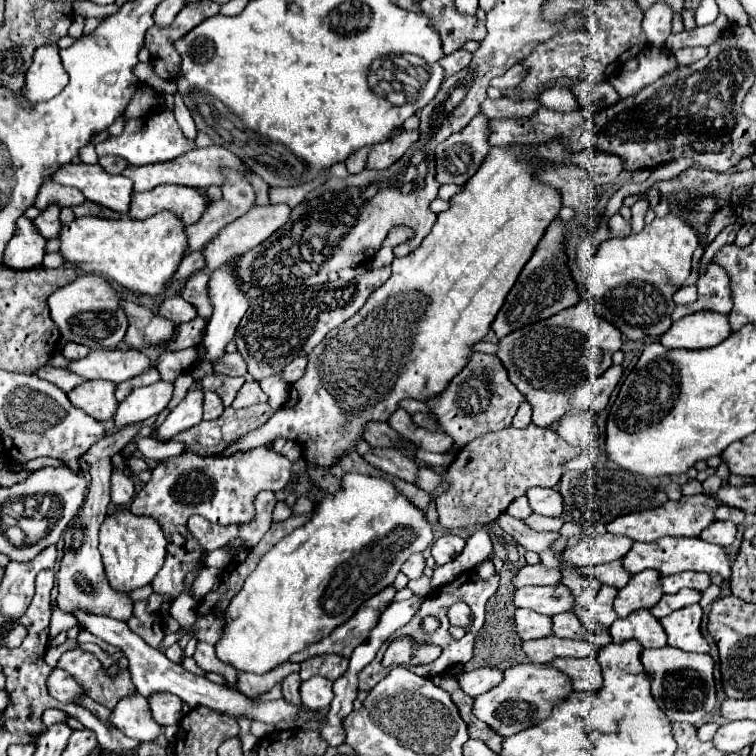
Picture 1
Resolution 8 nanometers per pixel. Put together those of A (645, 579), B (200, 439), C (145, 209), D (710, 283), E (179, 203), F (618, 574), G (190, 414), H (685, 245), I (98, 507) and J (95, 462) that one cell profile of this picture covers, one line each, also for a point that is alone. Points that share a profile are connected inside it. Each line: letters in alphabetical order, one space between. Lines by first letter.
A
B
C E
D
F
G
H
I J

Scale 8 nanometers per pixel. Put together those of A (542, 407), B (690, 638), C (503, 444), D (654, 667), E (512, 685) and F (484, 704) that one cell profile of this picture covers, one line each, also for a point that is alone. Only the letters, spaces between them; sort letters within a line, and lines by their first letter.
A
B
C
D
E F

